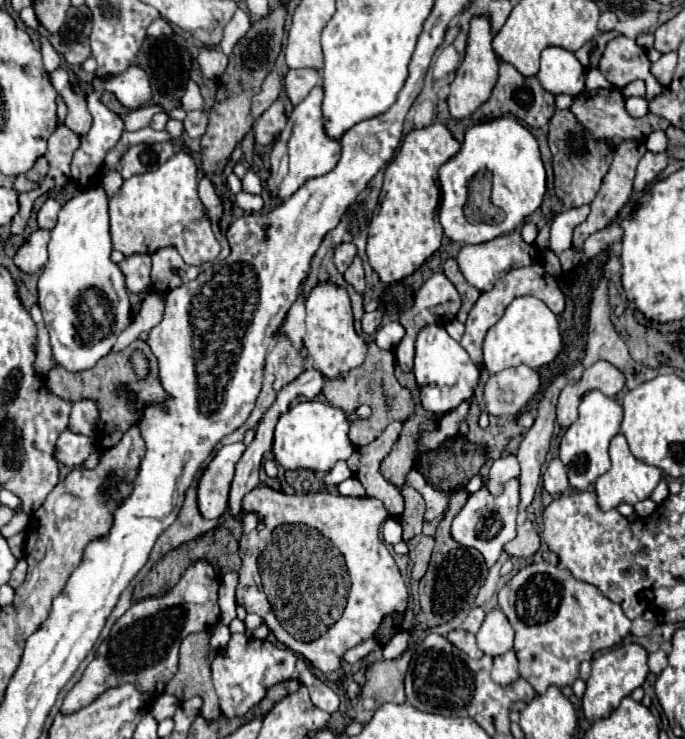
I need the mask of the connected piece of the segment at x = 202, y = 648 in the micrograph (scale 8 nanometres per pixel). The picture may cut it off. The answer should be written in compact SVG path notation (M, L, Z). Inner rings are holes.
M191 633L183 639L181 643L181 651L179 651L179 671L173 675L173 679L167 683L165 691L175 695L179 701L191 699L195 695L203 697L203 707L201 707L201 715L207 721L217 721L221 717L219 711L219 701L217 701L217 693L213 689L213 681L211 681L211 659L215 659L217 649L211 647L209 643L209 633Z

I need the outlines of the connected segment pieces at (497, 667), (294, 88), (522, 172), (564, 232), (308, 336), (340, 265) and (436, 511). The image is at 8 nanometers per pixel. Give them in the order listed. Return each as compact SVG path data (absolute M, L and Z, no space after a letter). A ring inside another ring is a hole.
M507 651L505 655L499 655L493 659L493 669L491 669L491 679L499 685L511 685L513 681L519 679L519 669L517 669L517 657L515 651Z
M291 69L285 77L287 97L293 105L301 103L315 85L319 85L319 73L311 69Z
M501 117L487 123L477 123L471 129L467 129L459 153L439 169L439 187L441 187L439 223L451 241L479 245L499 235L511 233L531 213L539 209L545 195L545 167L541 161L539 145L535 137L517 119ZM469 181L471 181L471 203L467 203ZM493 205L499 207L499 211L493 215L493 221L469 223L469 219L477 221L479 217L487 217L487 211L495 209Z
M583 205L583 207L575 207L575 209L569 209L569 211L561 211L553 225L551 225L551 249L559 255L561 251L565 251L567 247L571 247L571 235L573 235L573 229L577 225L581 225L589 215L589 205Z
M323 281L311 289L311 295L305 303L307 317L305 317L305 337L303 337L303 349L305 359L311 363L313 369L317 369L325 379L341 379L343 373L359 367L365 361L367 345L365 341L355 333L353 329L353 313L349 295L343 287Z
M341 243L337 249L335 249L335 265L341 273L345 273L345 269L349 267L351 259L357 255L357 247L353 243Z
M413 475L413 489L419 491L427 503L427 511L425 511L425 521L433 521L437 517L441 517L447 509L449 503L449 493L445 491L435 491L431 485L425 483L423 475Z

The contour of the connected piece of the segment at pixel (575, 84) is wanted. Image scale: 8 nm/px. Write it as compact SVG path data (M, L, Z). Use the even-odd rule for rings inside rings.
M547 47L541 53L541 69L537 73L539 83L553 95L577 97L585 89L585 67L575 55L561 47Z

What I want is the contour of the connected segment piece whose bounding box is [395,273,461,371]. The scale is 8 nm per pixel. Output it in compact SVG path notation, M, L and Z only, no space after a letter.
M433 273L425 283L423 287L417 291L417 297L415 297L415 303L411 309L407 309L405 313L401 313L401 325L405 327L405 337L401 339L401 343L397 345L395 349L395 357L401 365L403 371L411 371L413 369L413 357L415 357L415 339L417 339L417 333L427 327L427 325L447 325L455 319L457 311L461 307L461 297L459 293L455 291L455 285L443 275L443 273Z

